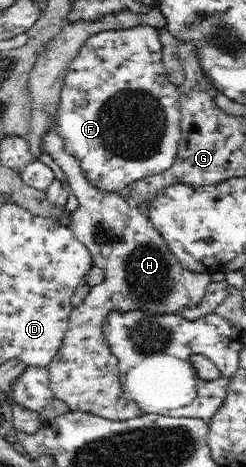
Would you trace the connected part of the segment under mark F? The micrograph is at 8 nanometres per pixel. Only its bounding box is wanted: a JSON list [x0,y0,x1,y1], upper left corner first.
[54,24,180,194]

